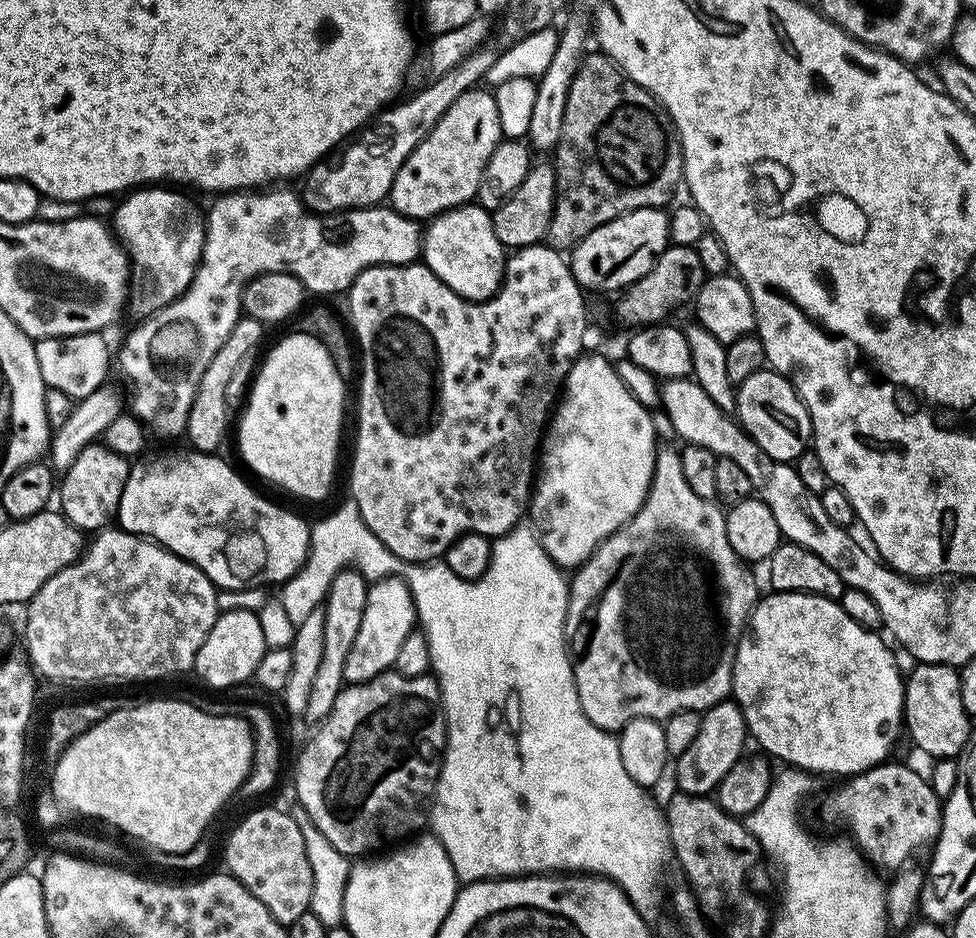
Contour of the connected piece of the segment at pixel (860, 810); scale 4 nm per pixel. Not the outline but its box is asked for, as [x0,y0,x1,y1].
[820,762,942,870]

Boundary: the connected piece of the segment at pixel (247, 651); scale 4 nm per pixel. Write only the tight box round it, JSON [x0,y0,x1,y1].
[195,610,266,690]

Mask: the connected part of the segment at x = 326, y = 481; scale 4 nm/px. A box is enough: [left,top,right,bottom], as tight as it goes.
[238,331,346,500]

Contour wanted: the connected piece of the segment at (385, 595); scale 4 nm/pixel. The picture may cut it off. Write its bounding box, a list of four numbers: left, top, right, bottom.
[345,576,417,684]

